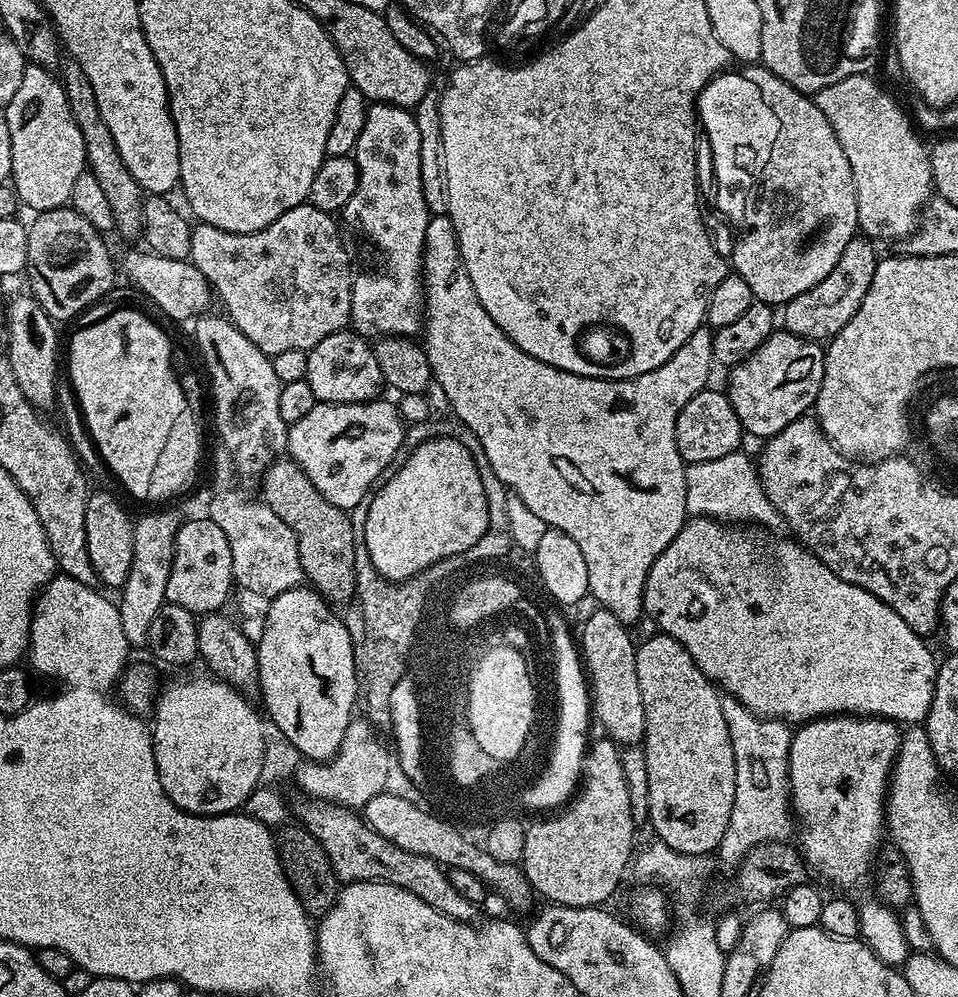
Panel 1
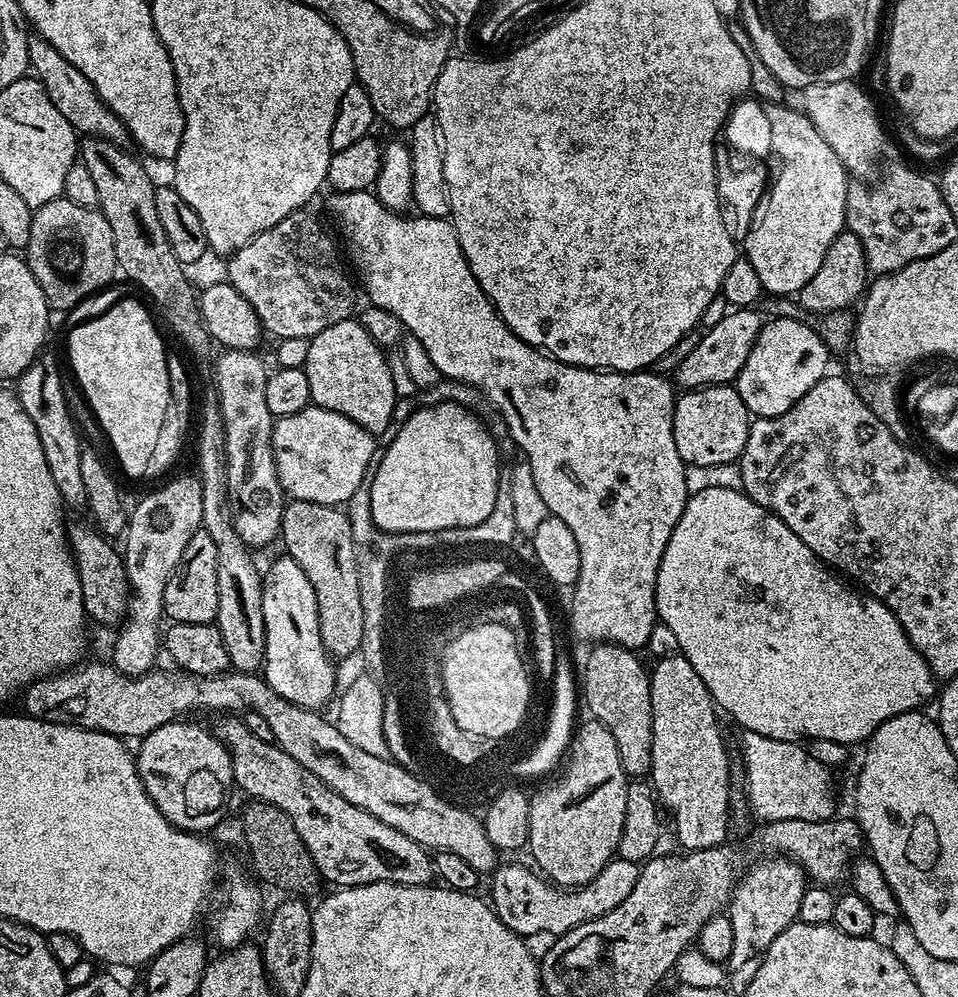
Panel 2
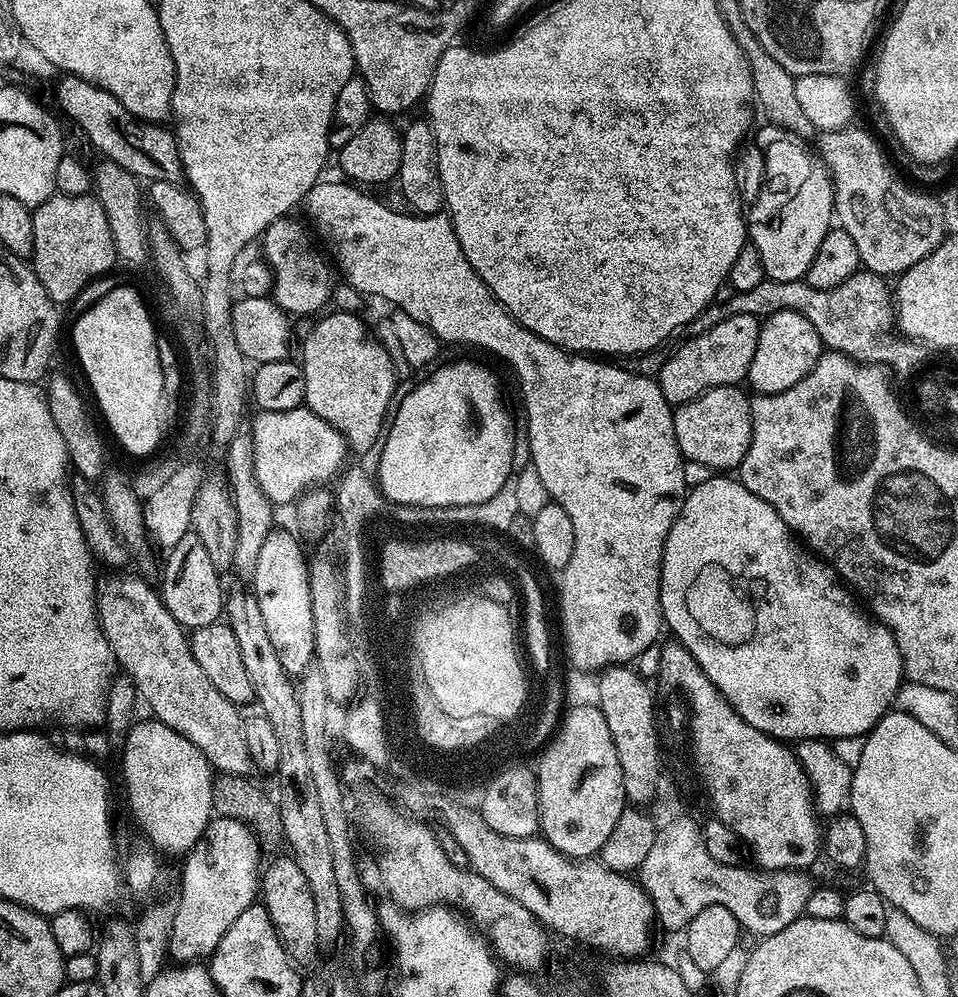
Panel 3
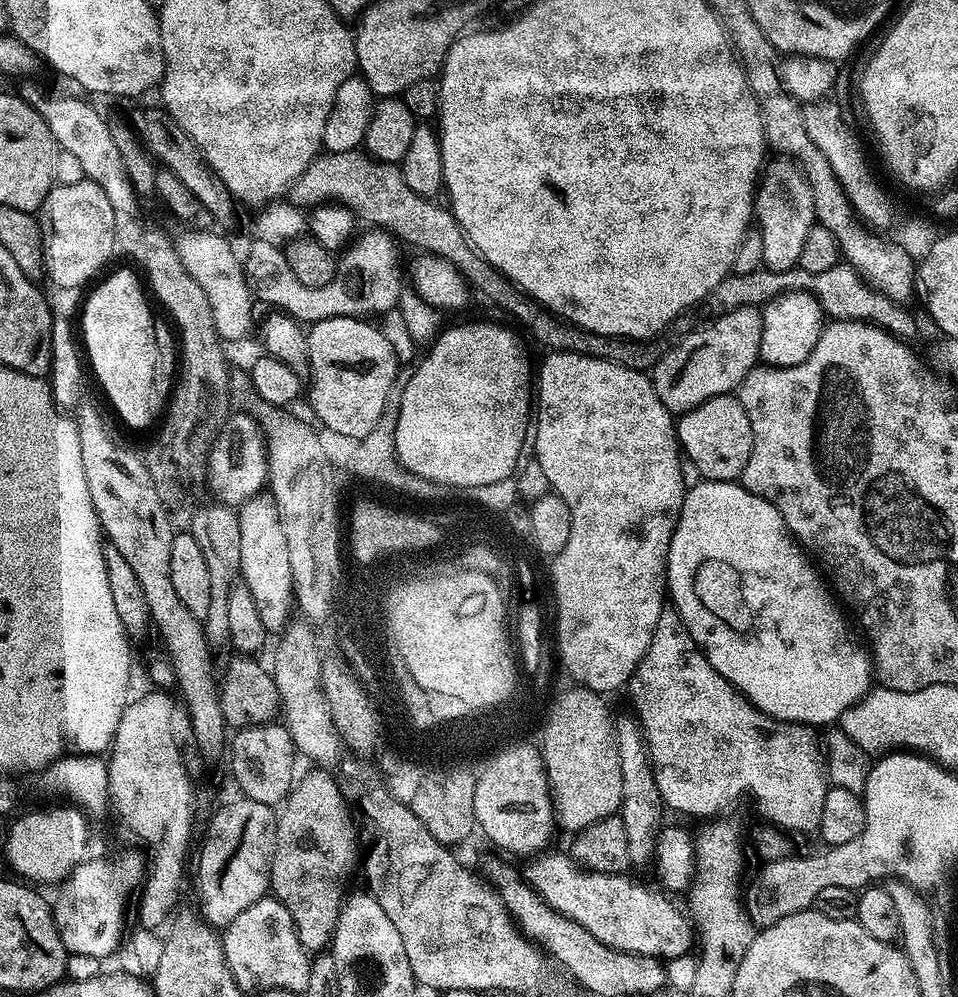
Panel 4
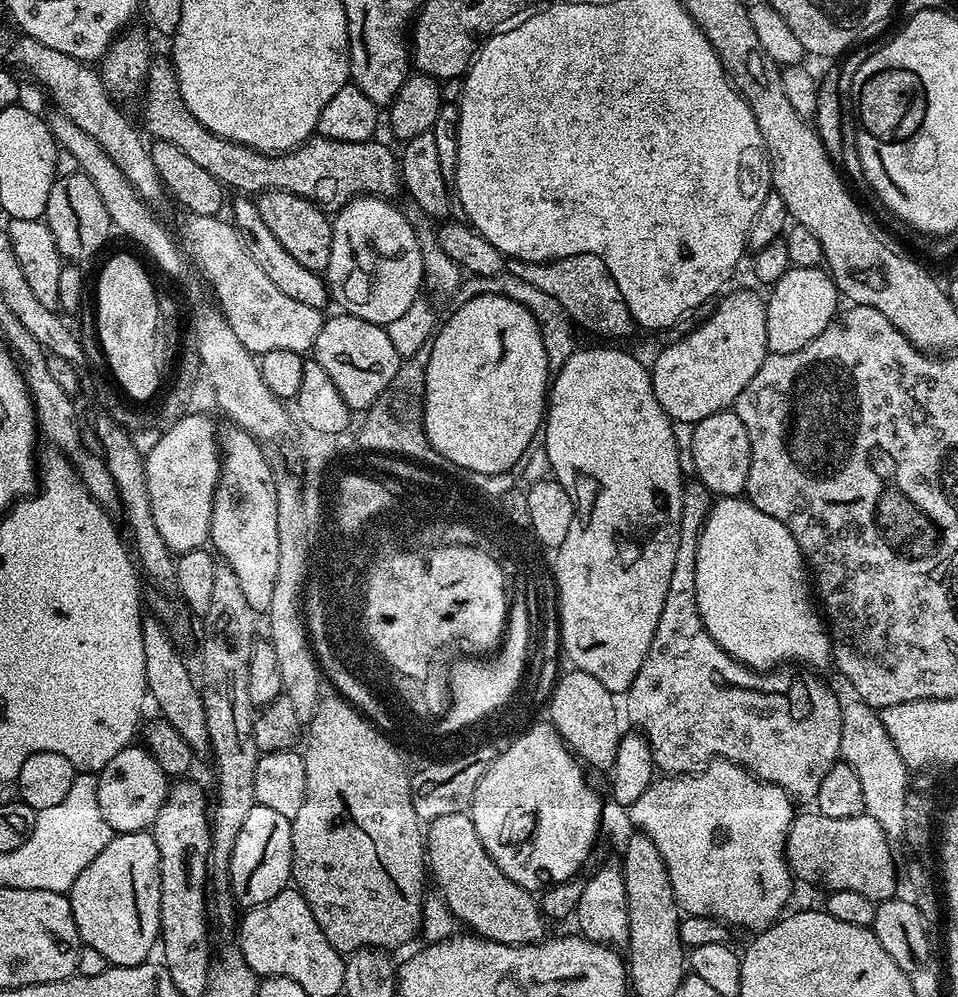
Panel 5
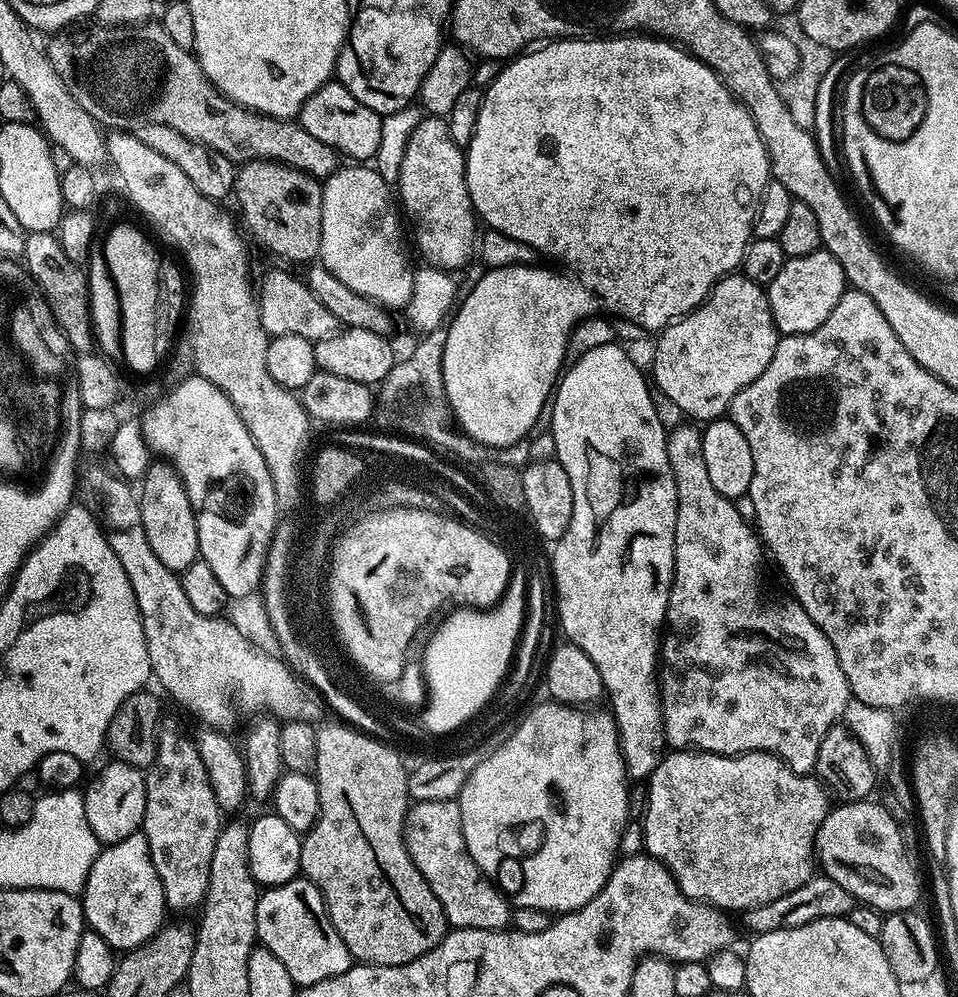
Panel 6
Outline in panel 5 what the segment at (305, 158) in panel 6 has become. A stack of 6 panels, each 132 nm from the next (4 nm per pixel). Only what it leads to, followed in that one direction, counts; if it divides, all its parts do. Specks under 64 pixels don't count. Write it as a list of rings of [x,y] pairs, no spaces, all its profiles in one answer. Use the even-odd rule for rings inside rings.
[[[165,66],[161,72],[153,71],[146,84],[146,97],[148,101],[144,104],[144,120],[153,133],[155,139],[174,142],[178,150],[190,154],[193,162],[198,162],[206,174],[220,181],[225,189],[237,188],[240,194],[259,194],[262,192],[289,192],[298,194],[307,200],[313,200],[325,210],[339,210],[344,204],[358,196],[379,196],[385,198],[395,197],[396,187],[402,184],[402,177],[398,167],[397,153],[392,153],[384,144],[379,144],[379,139],[363,140],[362,142],[342,142],[341,140],[327,140],[324,136],[317,135],[293,148],[290,152],[283,154],[269,154],[267,152],[256,152],[245,144],[239,144],[233,140],[227,140],[216,136],[210,130],[199,124],[190,114],[188,107],[182,102],[180,91],[176,88],[176,74],[171,67]]]

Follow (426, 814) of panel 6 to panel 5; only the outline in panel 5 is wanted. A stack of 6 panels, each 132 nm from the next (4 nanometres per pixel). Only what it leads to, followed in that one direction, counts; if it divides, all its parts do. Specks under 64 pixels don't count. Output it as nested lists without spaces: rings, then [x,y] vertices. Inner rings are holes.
[[[468,812],[448,814],[446,818],[431,821],[426,828],[426,862],[430,872],[436,875],[436,884],[440,887],[439,895],[448,906],[449,912],[461,925],[469,924],[473,933],[485,940],[496,940],[499,944],[535,944],[545,939],[544,924],[546,917],[540,911],[540,901],[529,889],[515,884],[490,858],[474,830],[474,822]]]

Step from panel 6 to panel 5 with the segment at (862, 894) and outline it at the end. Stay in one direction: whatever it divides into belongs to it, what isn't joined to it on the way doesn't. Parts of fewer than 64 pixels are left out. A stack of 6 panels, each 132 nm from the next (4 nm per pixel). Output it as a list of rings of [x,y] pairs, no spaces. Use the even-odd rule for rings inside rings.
[[[808,812],[793,817],[792,826],[788,831],[788,842],[785,855],[793,875],[812,884],[821,883],[829,891],[854,890],[855,893],[865,894],[876,903],[891,899],[897,892],[896,872],[890,852],[890,842],[876,818],[864,813],[853,818],[831,818],[819,812]]]

